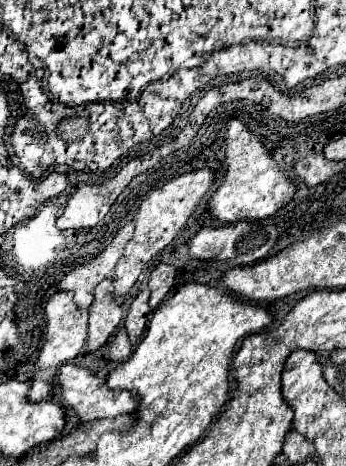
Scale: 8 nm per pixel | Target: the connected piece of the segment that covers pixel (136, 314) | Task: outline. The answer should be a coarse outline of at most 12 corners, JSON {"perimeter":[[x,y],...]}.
{"perimeter":[[142,289],[132,301],[124,327],[136,345],[150,315],[150,291]]}

